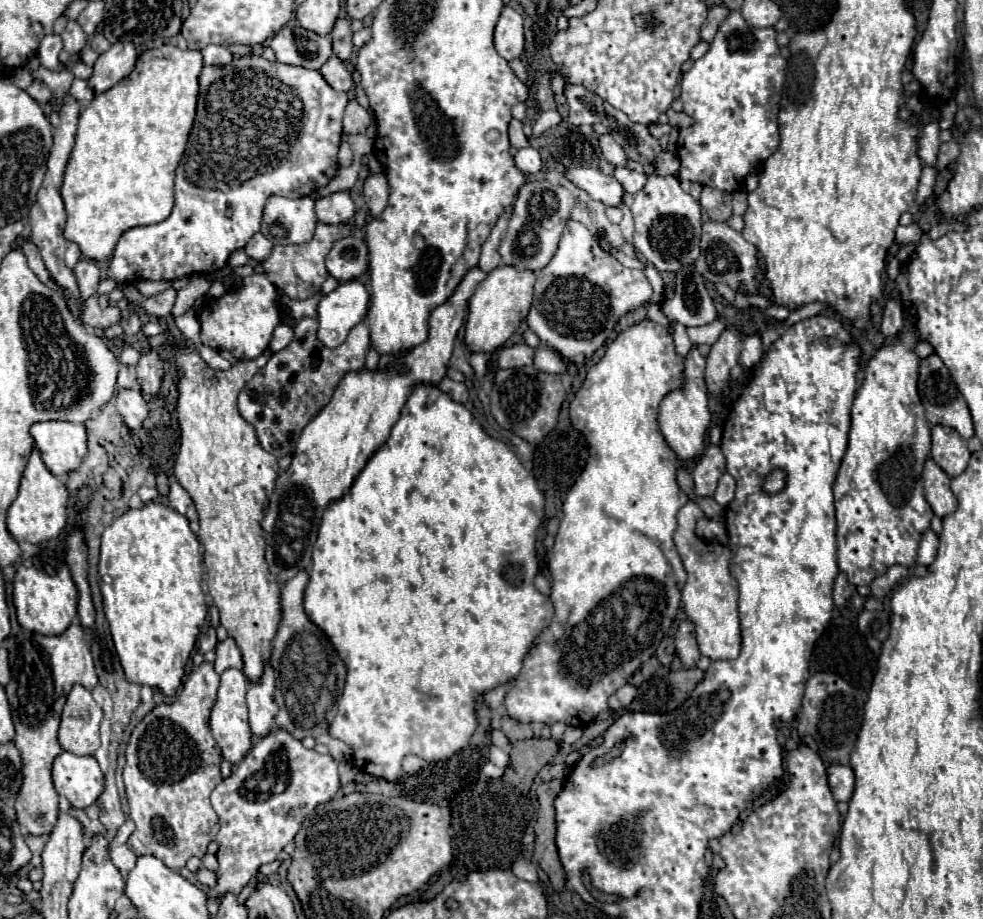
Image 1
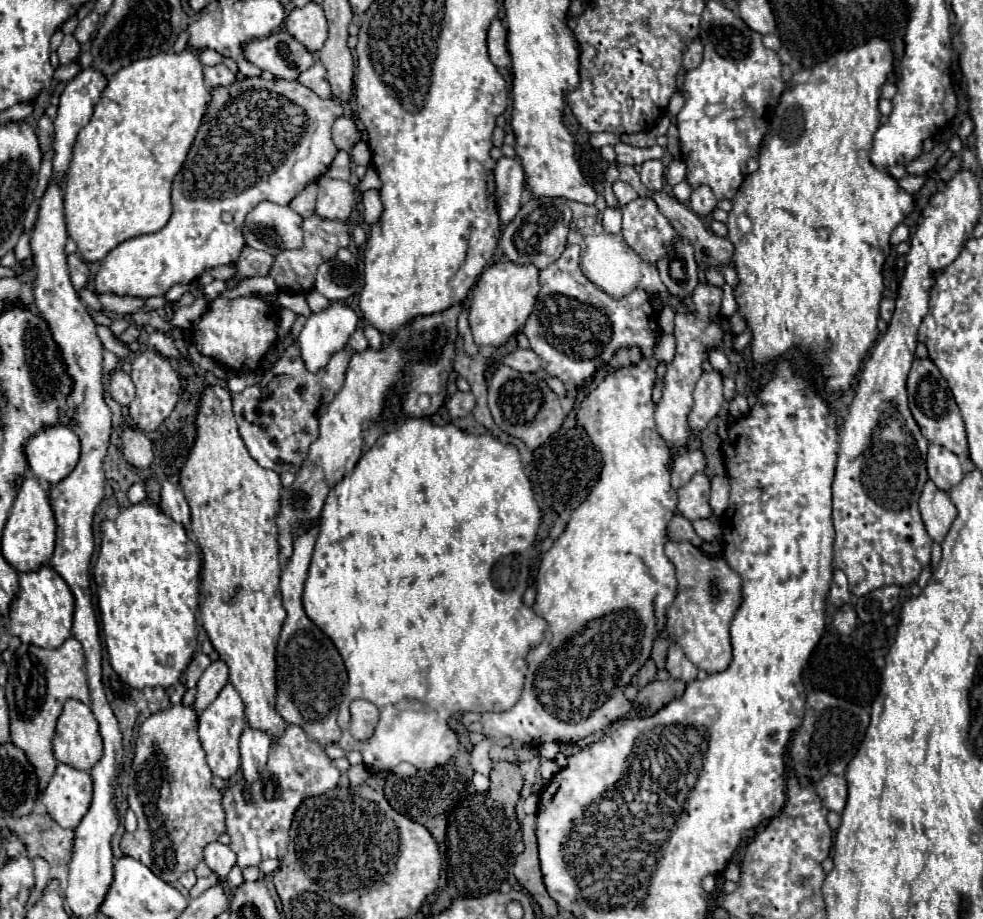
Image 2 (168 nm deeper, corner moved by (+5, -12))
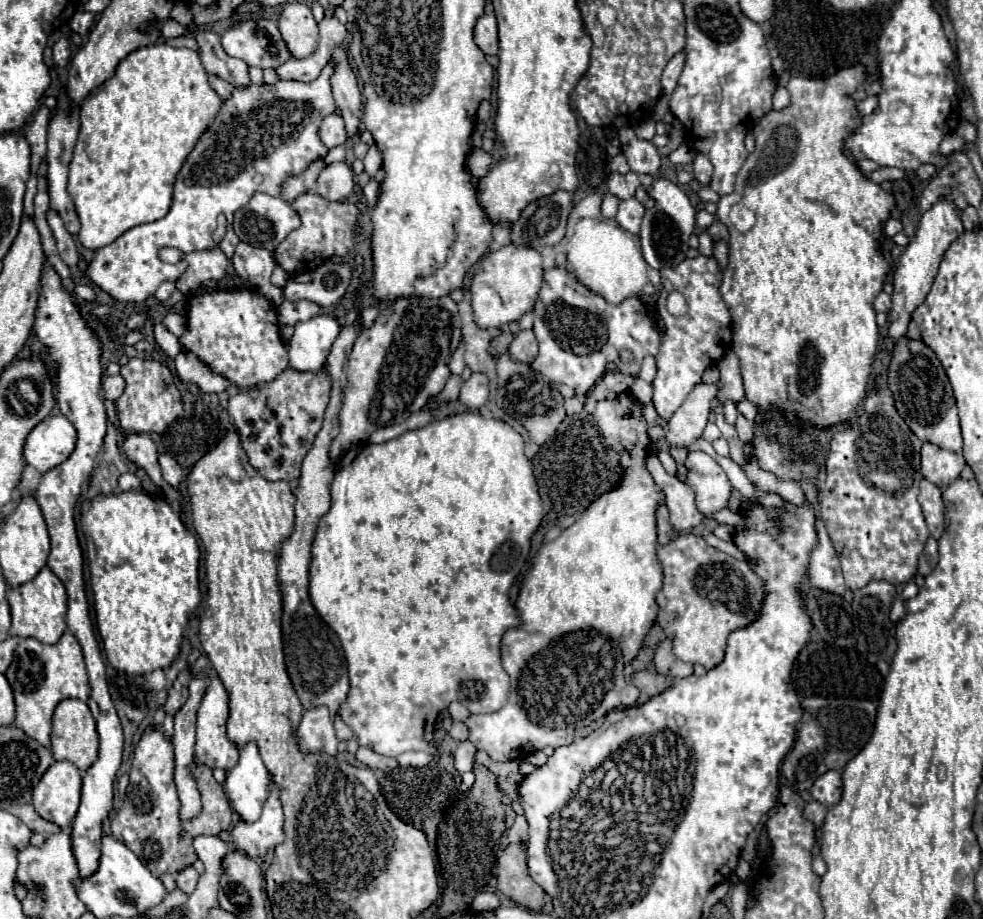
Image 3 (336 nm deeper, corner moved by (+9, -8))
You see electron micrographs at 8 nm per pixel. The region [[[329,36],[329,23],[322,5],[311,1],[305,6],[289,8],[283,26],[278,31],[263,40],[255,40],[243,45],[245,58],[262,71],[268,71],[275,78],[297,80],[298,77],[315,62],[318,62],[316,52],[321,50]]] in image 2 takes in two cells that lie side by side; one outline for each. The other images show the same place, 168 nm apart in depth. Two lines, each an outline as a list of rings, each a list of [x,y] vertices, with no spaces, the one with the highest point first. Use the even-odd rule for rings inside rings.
[[[315,1],[302,7],[291,6],[282,28],[313,53],[321,50],[329,36],[329,23],[322,5]]]
[[[282,27],[263,40],[244,44],[243,51],[254,66],[284,80],[297,80],[318,62],[316,53],[310,52]]]

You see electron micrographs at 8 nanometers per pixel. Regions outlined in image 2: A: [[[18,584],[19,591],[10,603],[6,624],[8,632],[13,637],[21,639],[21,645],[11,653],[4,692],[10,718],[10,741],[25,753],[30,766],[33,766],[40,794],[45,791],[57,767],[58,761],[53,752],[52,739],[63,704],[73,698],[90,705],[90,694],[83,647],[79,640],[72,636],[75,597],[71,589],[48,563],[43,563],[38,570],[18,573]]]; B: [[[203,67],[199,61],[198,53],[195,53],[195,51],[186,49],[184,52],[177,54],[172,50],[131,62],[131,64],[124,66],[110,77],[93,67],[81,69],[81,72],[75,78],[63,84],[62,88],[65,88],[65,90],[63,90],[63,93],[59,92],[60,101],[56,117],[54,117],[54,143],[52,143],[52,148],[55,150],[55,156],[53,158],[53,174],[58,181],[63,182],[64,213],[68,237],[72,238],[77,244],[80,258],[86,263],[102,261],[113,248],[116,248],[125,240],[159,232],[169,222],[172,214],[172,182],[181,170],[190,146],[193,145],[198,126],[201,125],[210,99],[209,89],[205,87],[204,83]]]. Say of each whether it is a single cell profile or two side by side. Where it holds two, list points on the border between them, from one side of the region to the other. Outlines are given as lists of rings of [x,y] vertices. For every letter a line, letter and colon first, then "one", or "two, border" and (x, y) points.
A: two, border (71, 634), (56, 647), (47, 648), (30, 643), (21, 643)
B: two, border (109, 77), (90, 118), (77, 132), (72, 145), (68, 168), (63, 174), (63, 181)

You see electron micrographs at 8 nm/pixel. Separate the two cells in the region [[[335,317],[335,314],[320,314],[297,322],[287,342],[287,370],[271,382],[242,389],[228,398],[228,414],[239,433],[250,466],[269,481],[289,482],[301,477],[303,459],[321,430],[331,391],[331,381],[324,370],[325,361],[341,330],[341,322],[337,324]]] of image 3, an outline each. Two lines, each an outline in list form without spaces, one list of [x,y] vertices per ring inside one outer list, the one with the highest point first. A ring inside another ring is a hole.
[[[320,314],[294,325],[294,334],[287,342],[290,369],[305,373],[324,369],[331,346],[341,330],[341,322],[337,324],[335,317],[335,314]]]
[[[287,367],[273,381],[242,389],[228,398],[228,414],[250,466],[258,474],[269,481],[289,482],[301,477],[303,459],[323,425],[330,391],[331,381],[324,369],[305,373]]]

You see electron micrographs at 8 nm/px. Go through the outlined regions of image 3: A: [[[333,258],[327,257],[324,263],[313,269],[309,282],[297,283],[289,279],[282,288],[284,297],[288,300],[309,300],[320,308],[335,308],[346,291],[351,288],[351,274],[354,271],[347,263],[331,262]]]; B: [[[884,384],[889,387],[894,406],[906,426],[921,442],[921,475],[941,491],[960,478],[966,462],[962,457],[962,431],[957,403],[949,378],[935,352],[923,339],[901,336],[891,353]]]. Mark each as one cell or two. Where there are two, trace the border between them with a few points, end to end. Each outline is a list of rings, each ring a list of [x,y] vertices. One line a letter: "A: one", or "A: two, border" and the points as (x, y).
A: one
B: two, border (924, 442), (930, 441), (961, 455)

